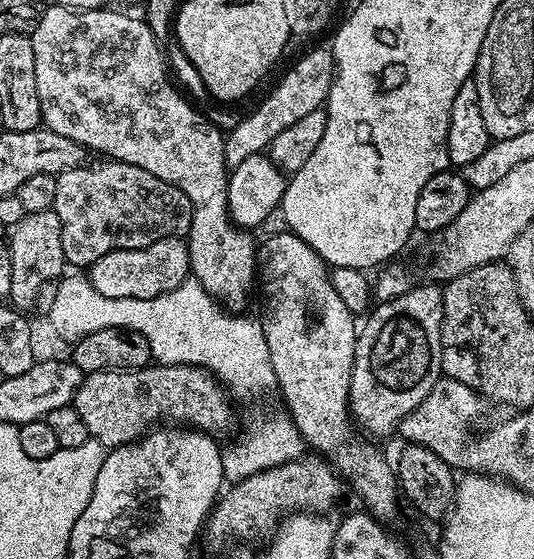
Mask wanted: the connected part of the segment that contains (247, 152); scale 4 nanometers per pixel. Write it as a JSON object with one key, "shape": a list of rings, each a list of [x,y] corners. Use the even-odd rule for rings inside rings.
{"shape":[[[315,48],[307,52],[283,77],[279,85],[259,104],[259,109],[252,116],[247,116],[235,129],[226,133],[223,149],[228,165],[234,166],[245,162],[247,156],[258,156],[264,150],[270,149],[273,138],[281,134],[293,122],[301,122],[305,114],[313,114],[313,110],[323,108],[327,96],[331,93],[331,82],[337,73],[337,64],[332,53],[323,48]]]}

